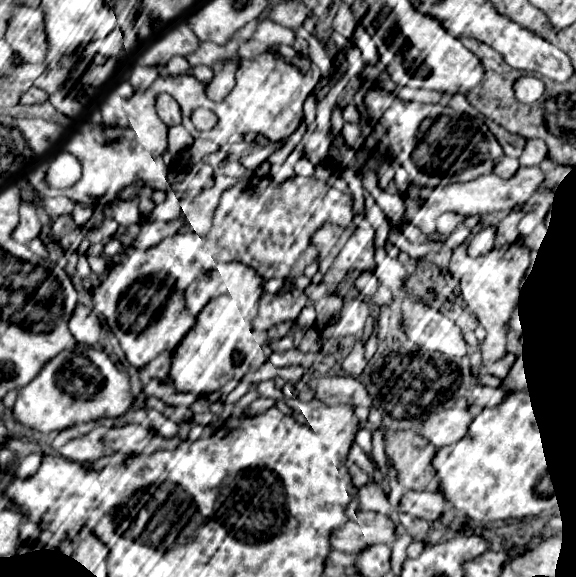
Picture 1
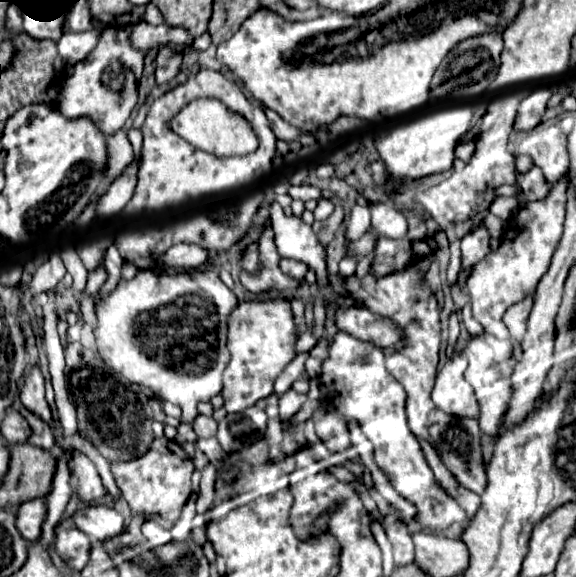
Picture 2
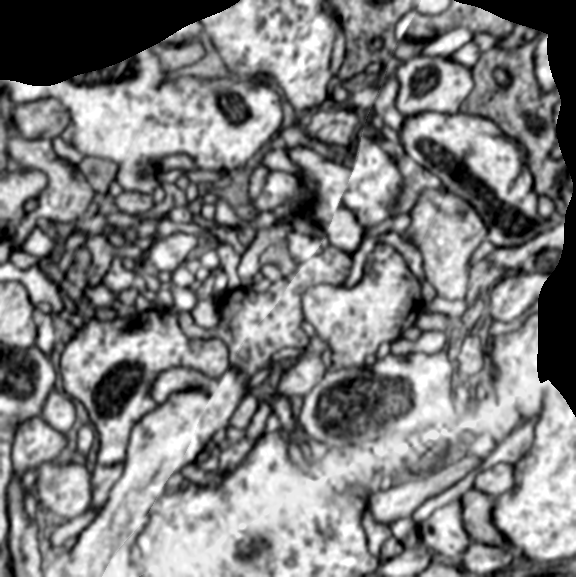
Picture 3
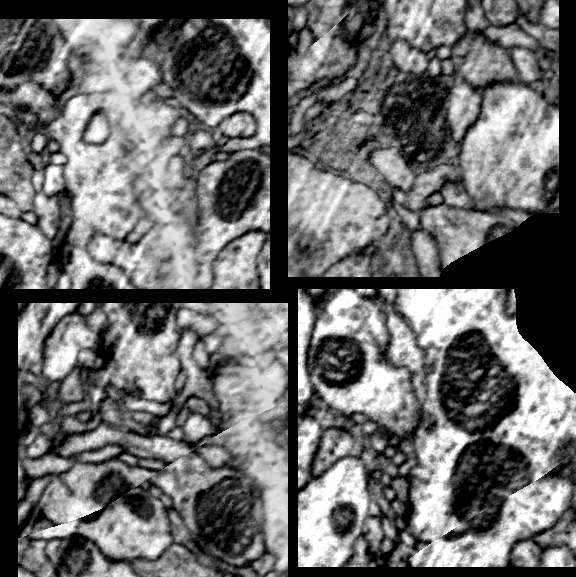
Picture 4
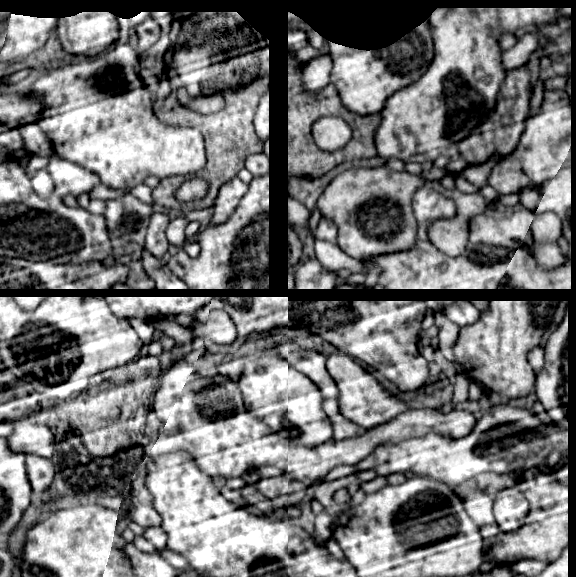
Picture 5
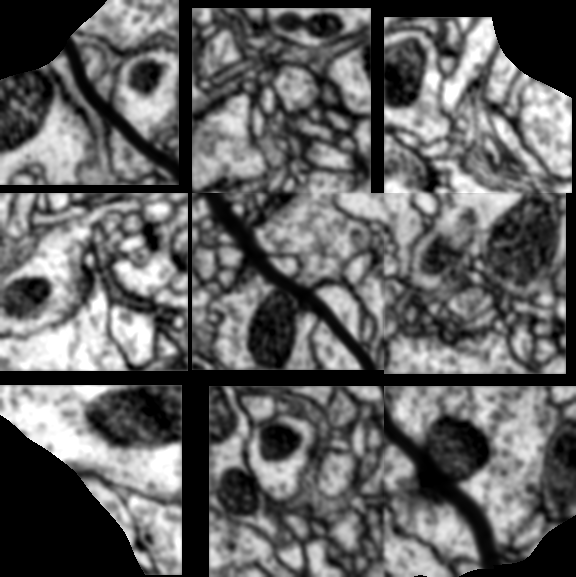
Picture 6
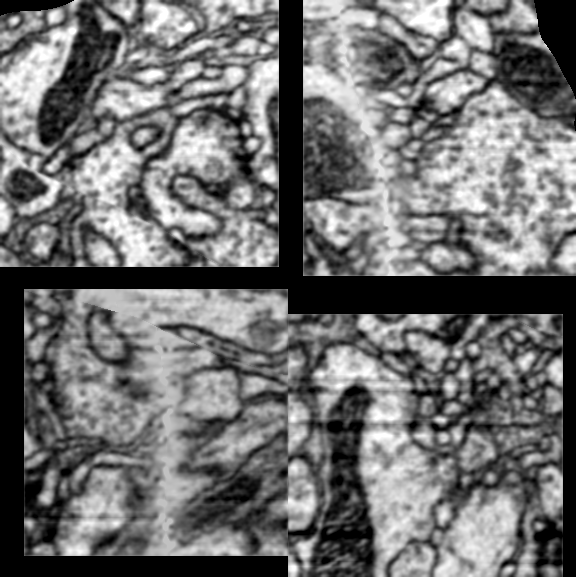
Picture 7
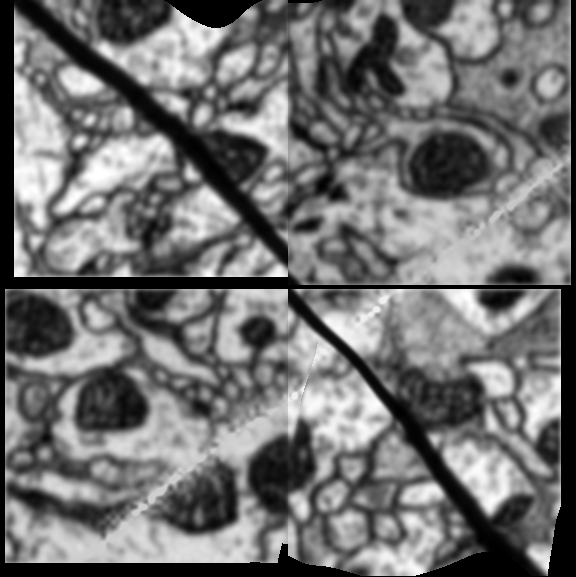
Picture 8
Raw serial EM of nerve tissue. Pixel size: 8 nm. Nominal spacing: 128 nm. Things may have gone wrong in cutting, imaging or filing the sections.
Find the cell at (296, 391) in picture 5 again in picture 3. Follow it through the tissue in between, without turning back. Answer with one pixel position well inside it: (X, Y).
(166, 445)

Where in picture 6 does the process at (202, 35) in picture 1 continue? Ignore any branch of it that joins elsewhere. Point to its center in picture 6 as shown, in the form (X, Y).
(145, 105)

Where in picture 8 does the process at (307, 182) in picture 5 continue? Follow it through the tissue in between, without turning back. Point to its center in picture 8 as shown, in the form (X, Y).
(523, 149)

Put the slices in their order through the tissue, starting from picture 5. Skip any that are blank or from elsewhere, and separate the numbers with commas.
5, 8, 4, 1, 6, 3, 7, 2

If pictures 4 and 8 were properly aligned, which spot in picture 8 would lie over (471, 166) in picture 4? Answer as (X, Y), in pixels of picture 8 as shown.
(483, 436)

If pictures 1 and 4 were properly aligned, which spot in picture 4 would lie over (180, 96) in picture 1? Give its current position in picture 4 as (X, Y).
(90, 270)

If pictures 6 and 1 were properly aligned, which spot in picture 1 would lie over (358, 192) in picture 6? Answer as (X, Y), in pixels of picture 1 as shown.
(341, 222)

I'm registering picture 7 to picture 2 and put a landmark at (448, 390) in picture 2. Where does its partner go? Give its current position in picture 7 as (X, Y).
(194, 393)

